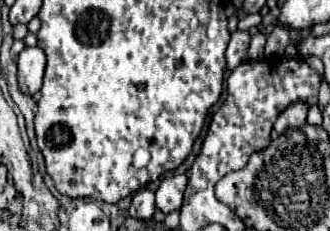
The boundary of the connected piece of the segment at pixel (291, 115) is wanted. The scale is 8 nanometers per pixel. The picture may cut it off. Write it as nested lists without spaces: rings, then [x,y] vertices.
[[[300,102],[300,106],[290,106],[288,110],[284,110],[280,114],[280,118],[274,122],[274,130],[278,134],[286,134],[288,130],[298,130],[304,126],[306,122],[306,114],[308,114],[308,106],[304,106]]]

